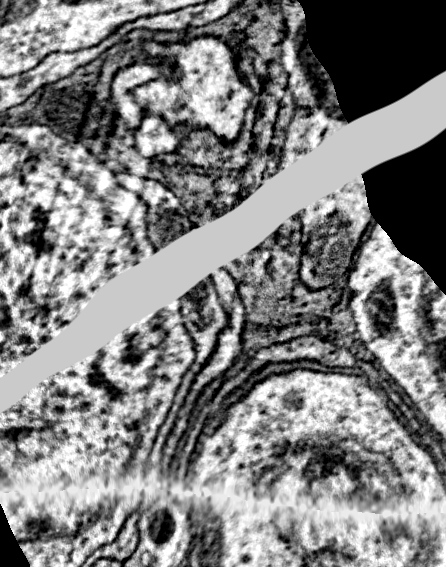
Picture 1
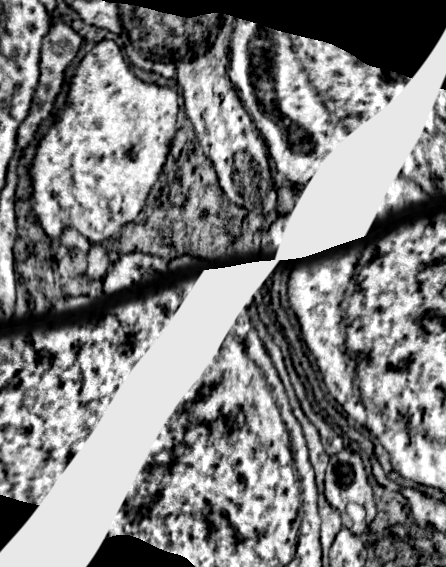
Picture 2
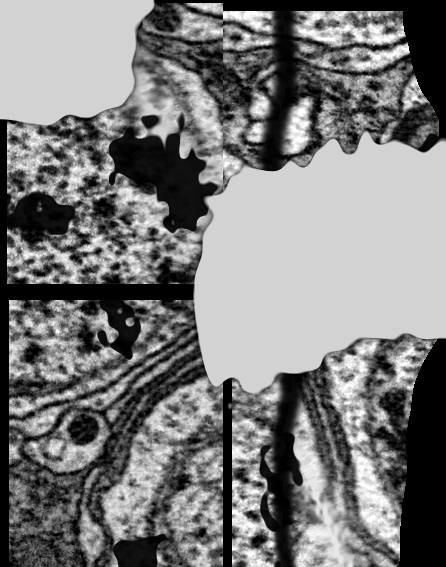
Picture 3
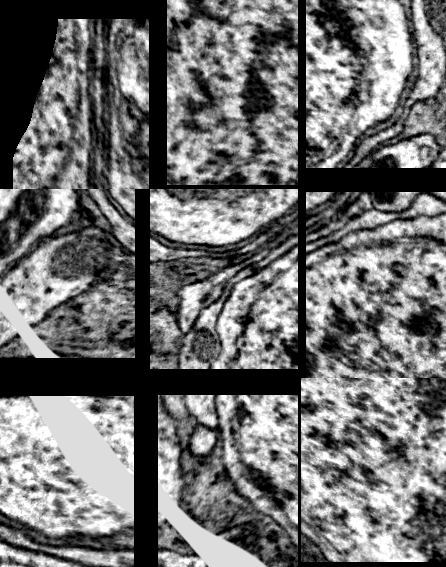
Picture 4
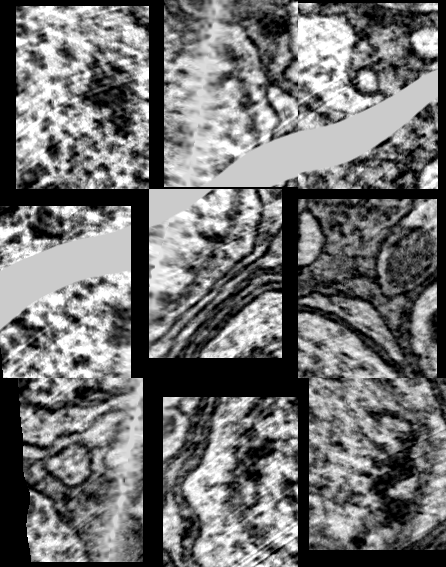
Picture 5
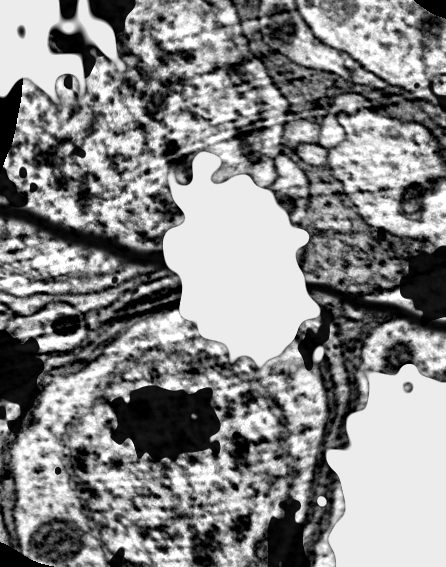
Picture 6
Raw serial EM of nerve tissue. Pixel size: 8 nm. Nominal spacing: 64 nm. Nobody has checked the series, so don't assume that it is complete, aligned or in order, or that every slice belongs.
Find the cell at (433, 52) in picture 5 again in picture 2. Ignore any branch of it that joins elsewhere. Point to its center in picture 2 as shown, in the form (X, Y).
(93, 170)

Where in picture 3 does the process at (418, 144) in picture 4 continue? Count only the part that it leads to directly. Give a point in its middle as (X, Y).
(86, 434)

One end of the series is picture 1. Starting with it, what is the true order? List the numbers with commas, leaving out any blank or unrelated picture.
1, 3, 5, 6, 2, 4

